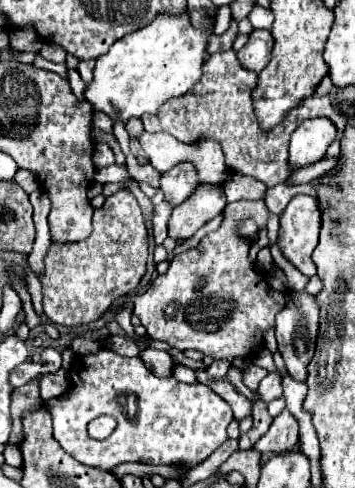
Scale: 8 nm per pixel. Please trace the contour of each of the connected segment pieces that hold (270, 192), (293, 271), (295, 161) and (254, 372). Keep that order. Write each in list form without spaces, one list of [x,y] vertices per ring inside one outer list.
[[[313,181],[311,183],[305,183],[305,185],[287,185],[287,183],[281,183],[281,185],[275,185],[275,187],[267,187],[267,193],[265,193],[265,205],[271,213],[275,215],[281,215],[285,211],[285,205],[293,199],[293,195],[297,193],[307,193],[307,195],[317,195],[315,187],[313,187]]]
[[[277,243],[271,244],[271,255],[275,265],[285,273],[288,281],[288,287],[294,291],[302,291],[305,289],[309,278],[304,276],[299,270],[297,270],[287,259],[283,256],[279,250]]]
[[[325,117],[305,119],[295,133],[291,135],[289,145],[289,175],[301,167],[321,161],[327,153],[327,147],[335,139],[337,129]]]
[[[251,365],[251,367],[247,367],[245,373],[243,373],[243,381],[245,381],[245,385],[247,385],[253,393],[257,393],[259,381],[261,381],[267,373],[269,373],[269,371],[265,371],[265,369],[257,367],[257,365]]]

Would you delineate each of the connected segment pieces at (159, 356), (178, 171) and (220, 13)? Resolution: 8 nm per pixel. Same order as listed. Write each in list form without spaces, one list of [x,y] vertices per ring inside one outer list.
[[[143,349],[141,351],[141,361],[155,373],[158,377],[171,377],[173,369],[173,359],[169,353],[157,349]]]
[[[177,163],[173,169],[161,175],[161,191],[171,207],[177,207],[187,201],[199,185],[201,181],[193,163]]]
[[[221,6],[217,8],[217,17],[213,33],[222,35],[230,26],[231,10],[229,6]]]

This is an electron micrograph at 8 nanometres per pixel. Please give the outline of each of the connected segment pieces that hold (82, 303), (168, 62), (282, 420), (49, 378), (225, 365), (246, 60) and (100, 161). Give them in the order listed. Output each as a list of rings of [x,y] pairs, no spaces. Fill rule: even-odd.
[[[121,189],[115,195],[107,197],[103,207],[95,209],[93,233],[89,235],[89,239],[79,241],[79,243],[69,243],[69,245],[51,243],[51,249],[45,257],[45,275],[41,279],[45,315],[53,323],[67,325],[67,327],[75,327],[75,325],[99,319],[117,297],[127,295],[127,293],[137,289],[141,277],[147,271],[145,269],[147,255],[149,255],[149,231],[143,223],[139,203],[137,203],[137,199],[133,197],[131,191]]]
[[[189,13],[159,15],[151,25],[125,35],[113,43],[105,55],[97,57],[85,99],[93,111],[101,111],[109,115],[113,123],[123,125],[131,117],[139,119],[143,113],[157,113],[165,101],[185,95],[185,91],[201,79],[209,35],[211,31],[201,31],[191,25]]]
[[[283,409],[271,423],[269,431],[255,443],[255,449],[259,449],[263,455],[267,453],[285,453],[291,451],[299,441],[299,423],[297,419]]]
[[[57,371],[57,375],[39,375],[41,379],[41,399],[53,399],[63,395],[63,391],[69,387],[69,375],[67,371]]]
[[[226,359],[216,360],[206,369],[206,372],[211,379],[223,379],[230,366],[231,363]]]
[[[257,29],[249,35],[249,41],[245,43],[243,49],[237,51],[237,59],[241,67],[259,73],[269,59],[271,59],[271,49],[273,49],[273,37],[267,29]]]
[[[99,143],[99,145],[93,149],[93,161],[95,161],[95,167],[101,169],[101,167],[107,167],[107,165],[113,165],[113,163],[115,163],[115,155],[113,155],[113,151],[109,149],[109,145]]]

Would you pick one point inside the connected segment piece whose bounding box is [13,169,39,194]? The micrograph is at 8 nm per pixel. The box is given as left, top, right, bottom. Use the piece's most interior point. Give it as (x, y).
(26, 179)

